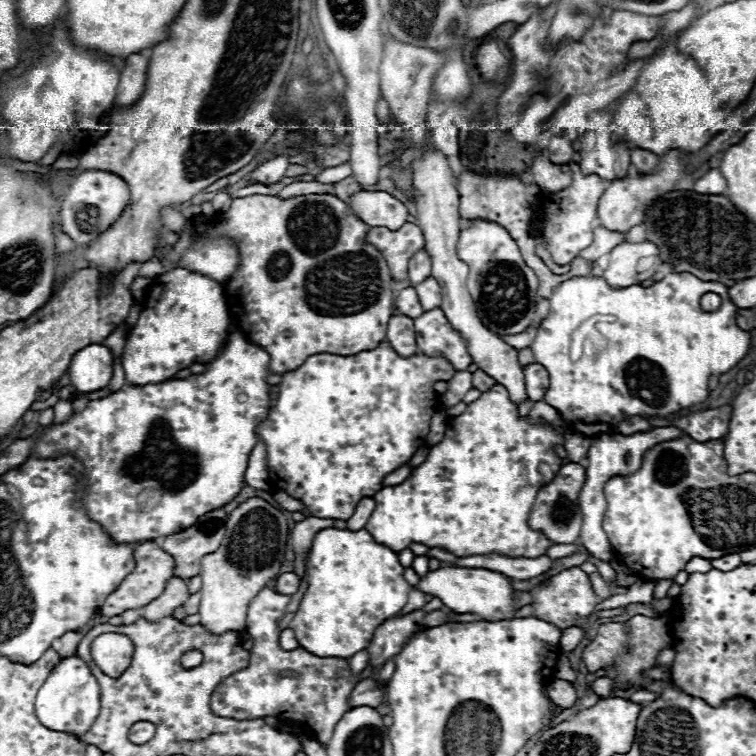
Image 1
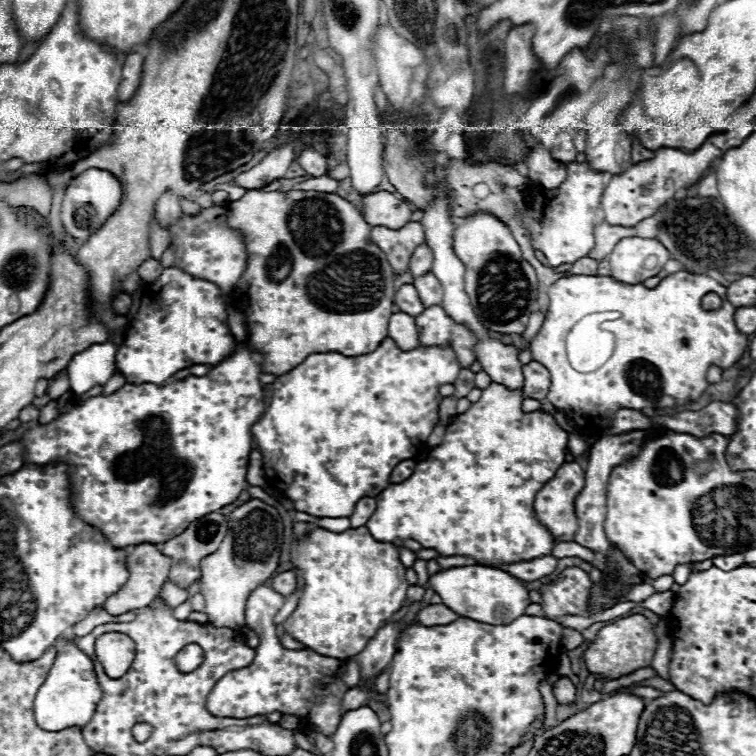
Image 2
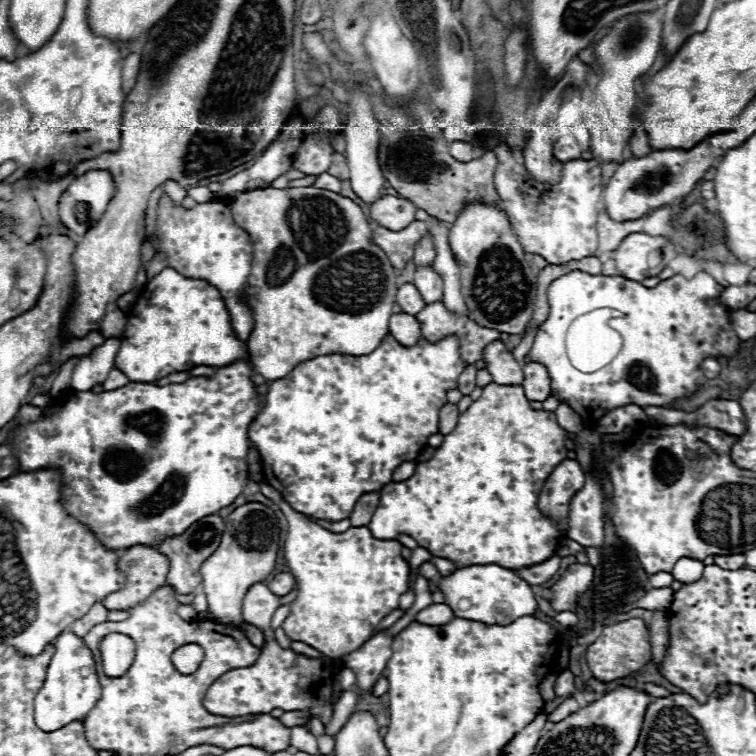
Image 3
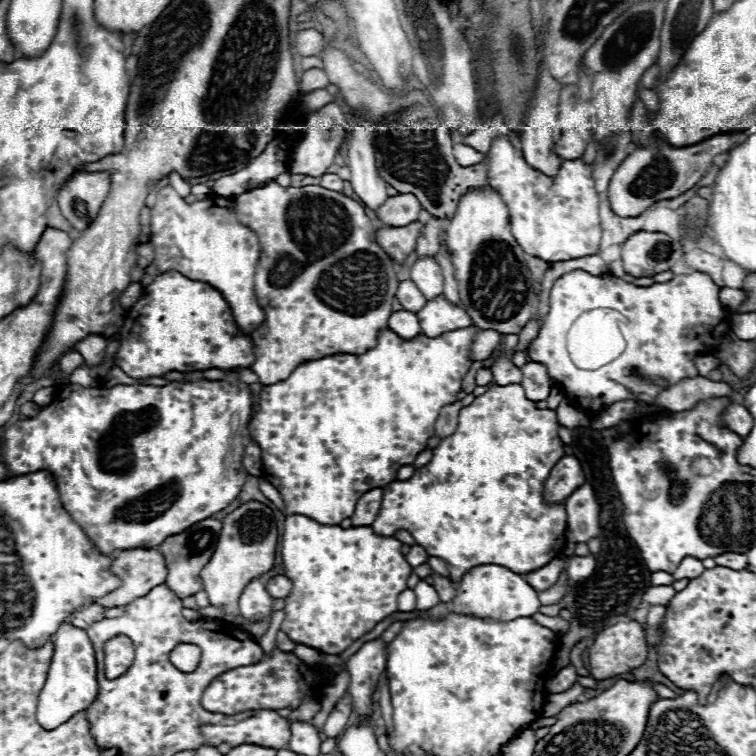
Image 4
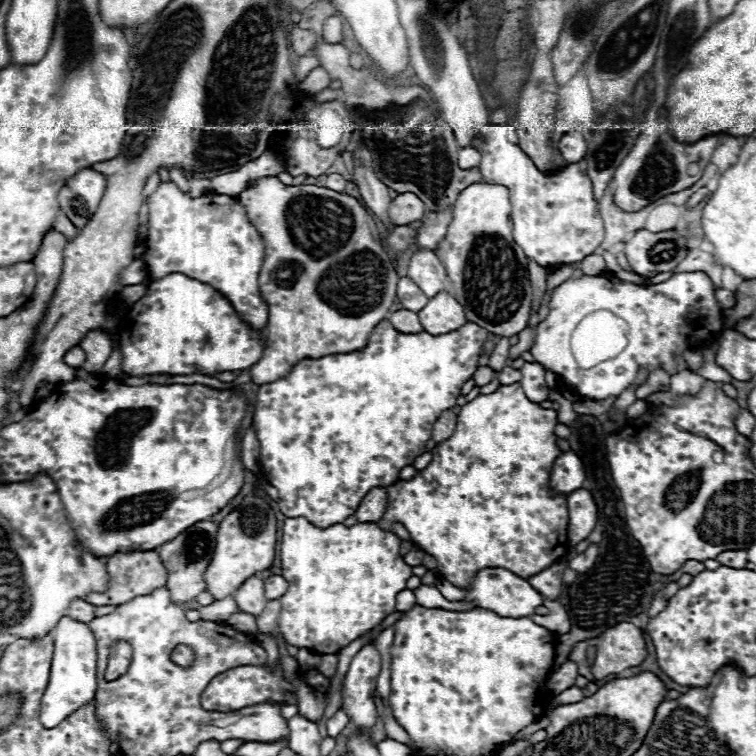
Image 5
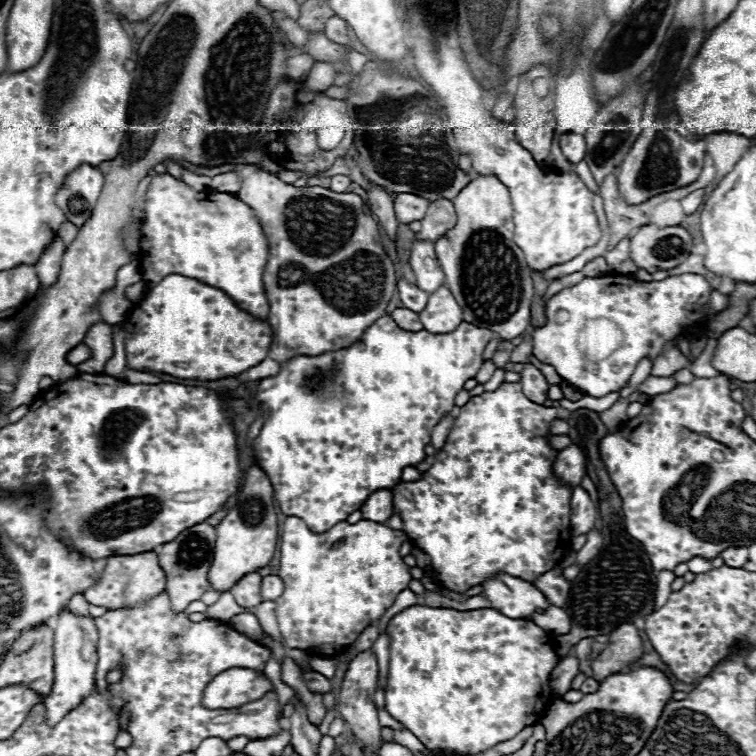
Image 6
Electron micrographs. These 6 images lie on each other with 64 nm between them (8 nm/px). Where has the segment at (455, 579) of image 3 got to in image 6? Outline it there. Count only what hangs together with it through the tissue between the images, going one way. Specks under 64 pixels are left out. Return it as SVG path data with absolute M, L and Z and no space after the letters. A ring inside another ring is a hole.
M504 572L484 580L480 586L484 588L480 596L488 598L490 606L508 618L528 618L538 608L546 610L550 606L546 596L534 584Z

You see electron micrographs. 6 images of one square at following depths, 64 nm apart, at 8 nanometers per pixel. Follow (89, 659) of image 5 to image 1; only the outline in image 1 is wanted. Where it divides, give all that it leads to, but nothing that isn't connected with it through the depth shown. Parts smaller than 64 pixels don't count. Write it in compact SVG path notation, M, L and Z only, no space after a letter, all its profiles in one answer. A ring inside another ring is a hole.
M76 654L70 658L62 658L48 676L48 680L44 682L44 686L38 690L36 696L38 720L50 730L68 732L72 736L82 738L84 732L88 732L88 728L94 724L98 712L100 712L100 688L86 662L82 662Z

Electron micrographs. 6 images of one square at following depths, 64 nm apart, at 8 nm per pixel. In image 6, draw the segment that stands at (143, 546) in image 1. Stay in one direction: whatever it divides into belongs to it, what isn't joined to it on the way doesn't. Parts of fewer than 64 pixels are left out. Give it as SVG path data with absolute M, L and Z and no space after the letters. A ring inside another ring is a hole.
M140 552L140 554L130 554L130 556L118 554L118 556L108 558L104 576L100 578L100 582L96 586L92 586L92 588L88 588L88 592L84 592L84 598L90 604L114 610L114 608L136 606L138 602L164 592L164 588L166 588L166 576L158 564L156 552Z

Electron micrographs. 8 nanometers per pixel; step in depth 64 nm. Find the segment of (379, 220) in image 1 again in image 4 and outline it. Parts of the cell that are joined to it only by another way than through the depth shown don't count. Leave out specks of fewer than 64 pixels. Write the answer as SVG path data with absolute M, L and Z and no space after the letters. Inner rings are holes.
M398 194L398 196L388 198L380 206L376 210L376 216L380 218L382 224L386 224L390 228L402 228L402 226L408 226L408 224L416 222L420 210L422 210L422 206L416 200L416 196L412 196L412 194Z

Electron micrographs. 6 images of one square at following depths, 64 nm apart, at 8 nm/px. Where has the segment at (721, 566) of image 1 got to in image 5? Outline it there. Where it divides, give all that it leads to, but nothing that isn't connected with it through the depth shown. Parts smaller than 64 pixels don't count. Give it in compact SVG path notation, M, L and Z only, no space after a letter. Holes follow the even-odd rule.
M726 550L726 552L722 552L722 554L718 554L718 558L716 558L722 566L728 566L728 568L736 568L736 570L740 570L740 568L744 568L746 566L746 552L744 550Z

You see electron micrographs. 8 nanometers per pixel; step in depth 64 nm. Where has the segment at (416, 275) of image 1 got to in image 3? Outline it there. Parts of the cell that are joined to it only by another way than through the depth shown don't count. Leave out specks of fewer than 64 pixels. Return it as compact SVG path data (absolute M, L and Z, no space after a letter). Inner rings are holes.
M426 234L418 244L416 244L416 252L414 252L414 264L416 268L422 268L422 266L430 266L434 262L434 244L432 244L432 238L430 234Z

